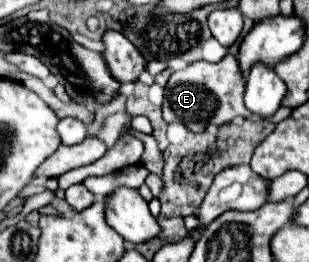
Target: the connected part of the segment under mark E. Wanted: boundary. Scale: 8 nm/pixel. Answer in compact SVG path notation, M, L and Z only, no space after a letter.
M226 54L220 62L210 64L204 60L192 62L188 68L174 72L166 84L166 94L164 94L164 120L170 122L180 122L192 132L202 132L206 126L222 126L232 122L232 118L242 116L242 118L252 118L252 112L244 106L244 76L240 72L240 64L232 54Z

